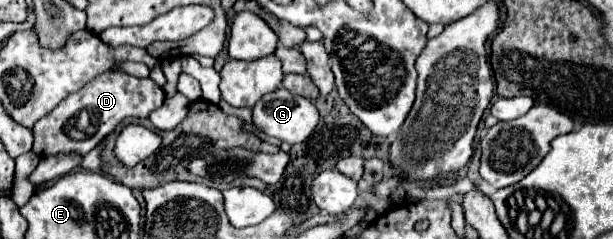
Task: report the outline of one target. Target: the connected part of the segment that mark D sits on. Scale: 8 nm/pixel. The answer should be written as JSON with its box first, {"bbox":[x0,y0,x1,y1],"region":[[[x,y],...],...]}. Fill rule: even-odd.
{"bbox":[32,72,166,156],"region":[[[102,72],[102,76],[96,76],[90,84],[80,88],[78,92],[72,92],[62,100],[48,116],[40,118],[34,128],[34,146],[32,150],[38,156],[54,156],[54,154],[70,154],[80,152],[82,156],[88,154],[96,144],[100,144],[102,138],[106,138],[124,118],[148,118],[152,110],[160,108],[166,94],[152,78],[134,78],[124,72]],[[86,110],[88,124],[80,124],[78,116]]]}

